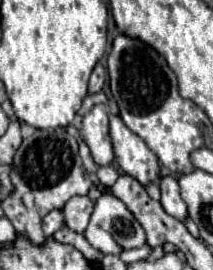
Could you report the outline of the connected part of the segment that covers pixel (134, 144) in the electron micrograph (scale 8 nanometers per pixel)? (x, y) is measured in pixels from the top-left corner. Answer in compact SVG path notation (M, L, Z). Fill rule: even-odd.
M109 115L109 135L113 141L115 159L123 173L135 177L143 185L159 181L161 175L155 153L121 121L119 115Z

